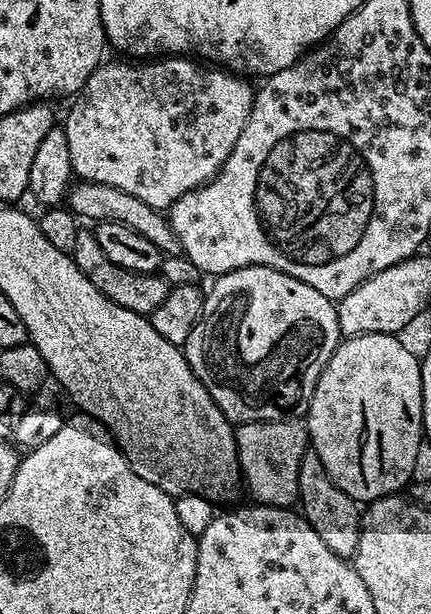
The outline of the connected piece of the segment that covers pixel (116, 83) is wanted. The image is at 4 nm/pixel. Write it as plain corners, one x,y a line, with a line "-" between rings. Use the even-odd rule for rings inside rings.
171,54
166,58
147,58
142,62
132,62
127,58
115,59
119,60
113,61
112,64
104,62
100,64
97,70
93,70
93,74
87,80
87,87
74,101
76,104
72,106
67,121
62,125
65,130
65,138
69,138
69,158
71,159
72,173
80,181
88,180
94,184
113,186
117,190
125,190
125,194
133,194
133,198
141,198
141,202
145,202
149,206
160,210
170,209
171,205
177,202
177,198
195,191
202,184
209,183
219,173
225,158
229,158
233,146
237,146
237,138
241,138
241,130
245,130
245,122
249,118
251,107
255,102
256,89
250,88
246,84
248,81
242,75
224,70
219,66
208,66
198,59
195,59
196,61
187,60
191,58
184,58
179,54

